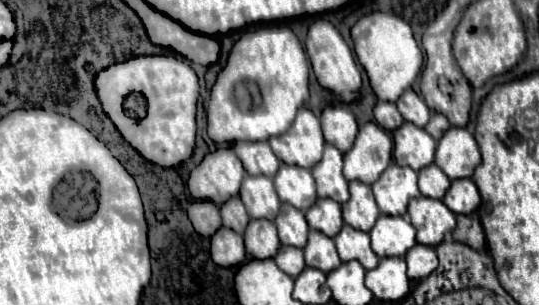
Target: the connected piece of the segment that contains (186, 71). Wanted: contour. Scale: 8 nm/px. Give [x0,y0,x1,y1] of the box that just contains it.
[95,55,199,167]

